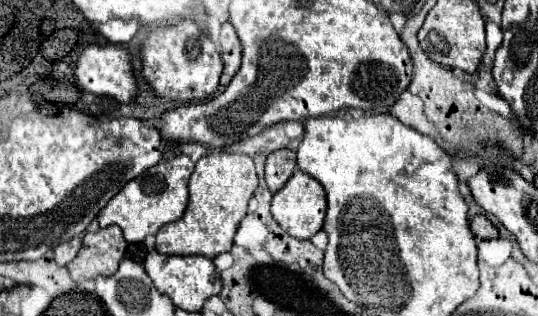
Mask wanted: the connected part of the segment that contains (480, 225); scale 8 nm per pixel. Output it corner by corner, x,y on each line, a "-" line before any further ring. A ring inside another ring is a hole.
474,216
470,220
470,228
476,238
488,240
488,238
498,238
498,230
492,226
492,222
486,216

